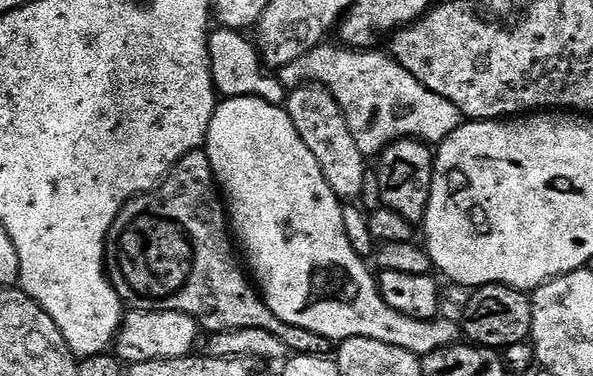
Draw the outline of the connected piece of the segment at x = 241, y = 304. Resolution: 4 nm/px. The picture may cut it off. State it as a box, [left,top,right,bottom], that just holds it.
[104,149,333,354]

